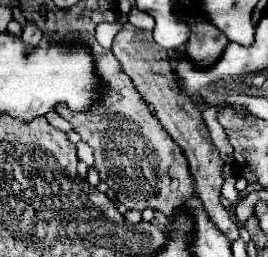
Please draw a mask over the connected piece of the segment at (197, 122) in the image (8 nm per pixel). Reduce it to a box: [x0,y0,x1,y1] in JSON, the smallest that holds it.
[112,23,240,241]

